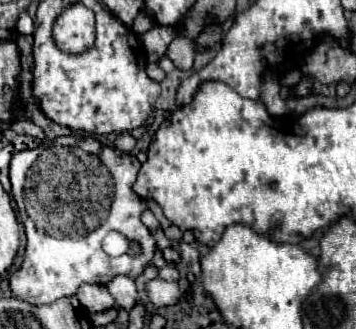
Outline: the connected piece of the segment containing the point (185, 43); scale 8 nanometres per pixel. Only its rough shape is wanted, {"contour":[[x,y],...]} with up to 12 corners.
{"contour":[[176,36],[166,56],[178,70],[190,70],[196,52],[190,38]]}

